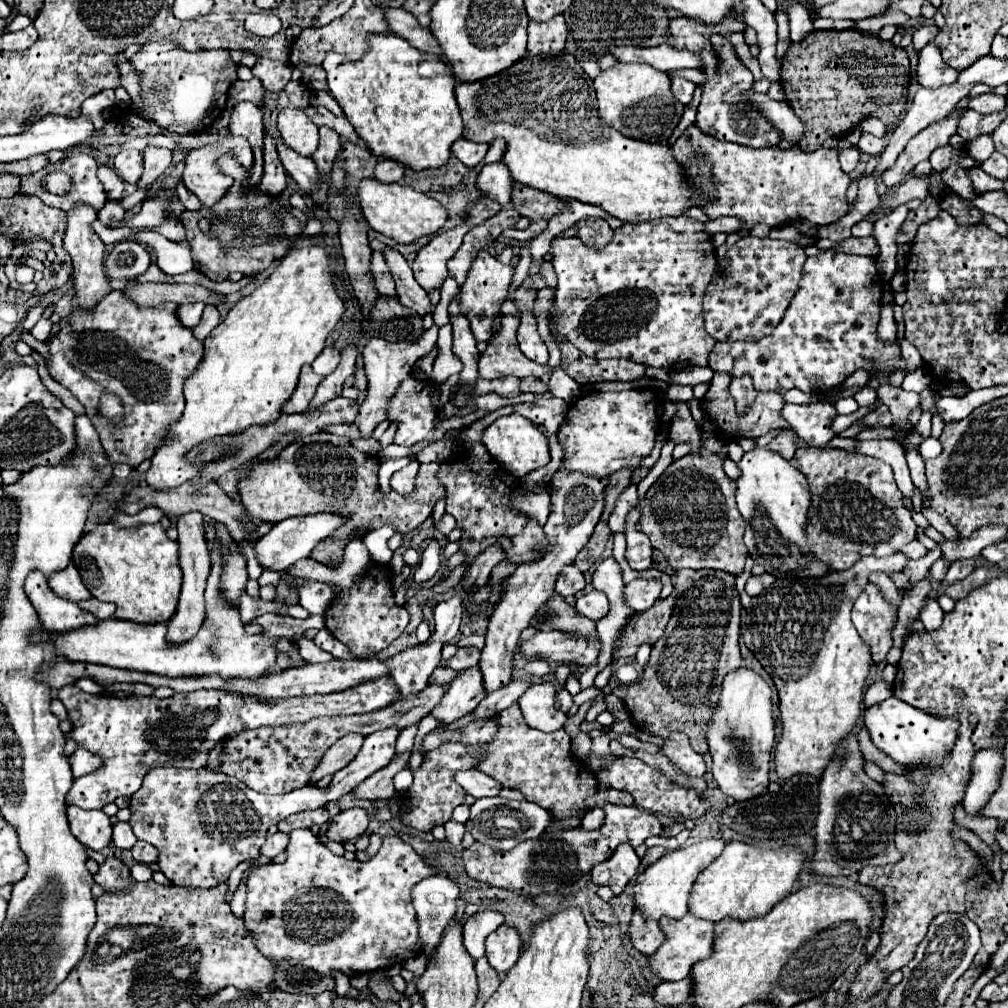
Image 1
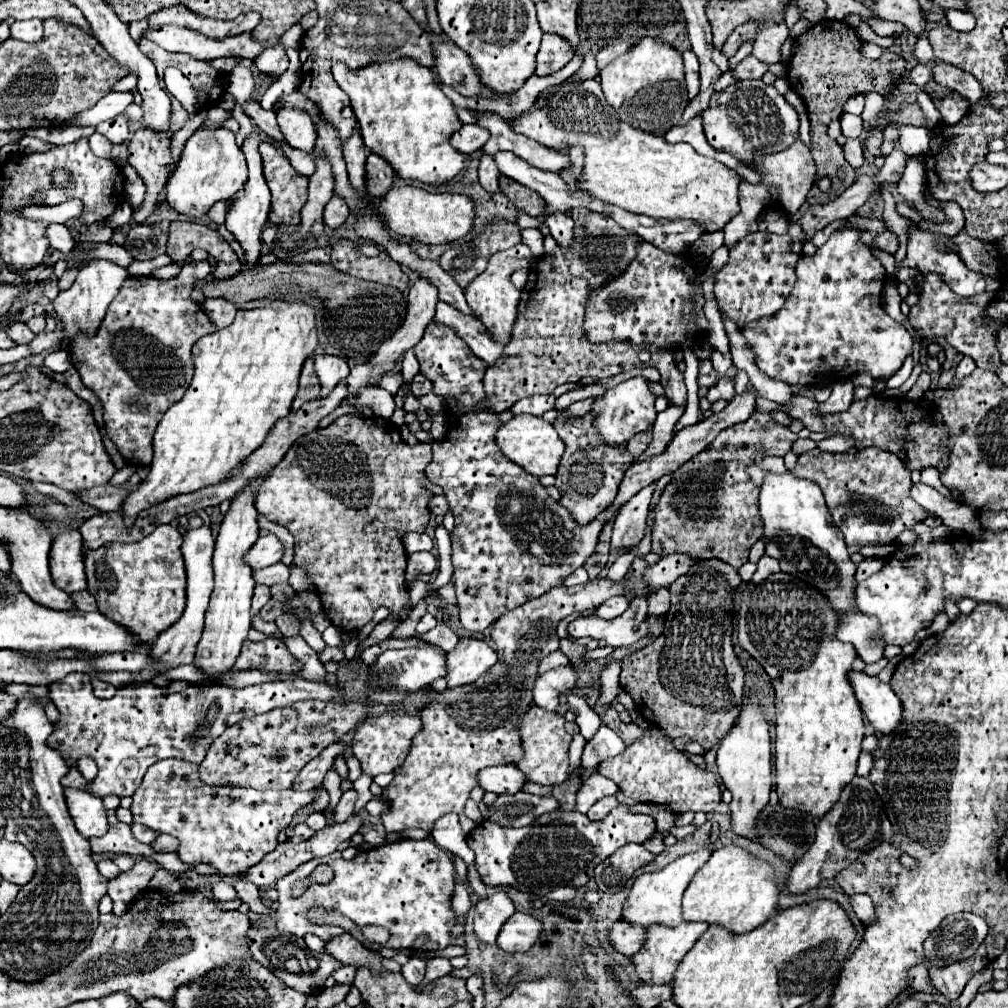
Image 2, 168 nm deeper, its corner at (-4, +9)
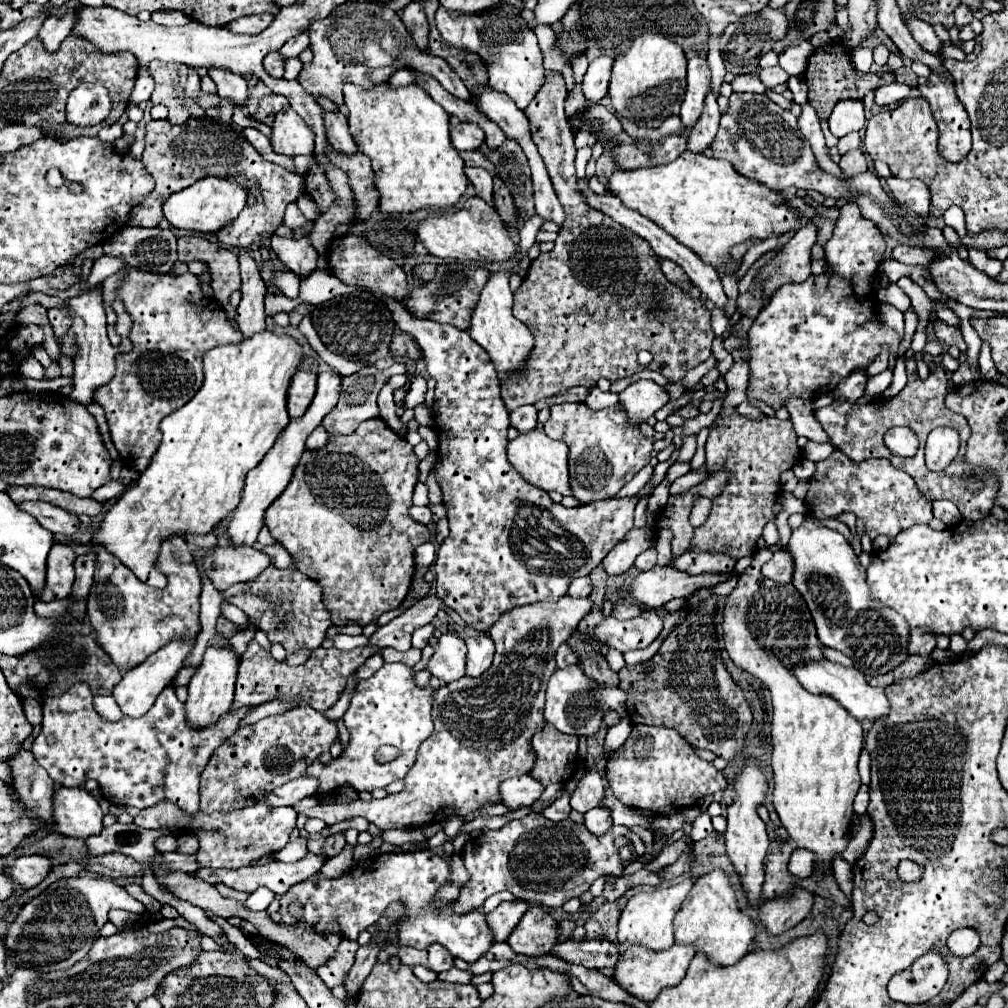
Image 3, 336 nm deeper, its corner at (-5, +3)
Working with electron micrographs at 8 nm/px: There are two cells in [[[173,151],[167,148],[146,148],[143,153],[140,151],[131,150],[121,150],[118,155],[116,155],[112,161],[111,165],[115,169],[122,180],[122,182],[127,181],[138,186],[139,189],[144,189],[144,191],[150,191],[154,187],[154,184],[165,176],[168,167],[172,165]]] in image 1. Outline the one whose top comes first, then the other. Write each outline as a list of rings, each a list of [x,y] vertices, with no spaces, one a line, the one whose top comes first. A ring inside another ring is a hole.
[[[146,148],[143,151],[143,168],[142,176],[135,185],[144,191],[150,191],[154,184],[165,176],[168,167],[172,165],[173,151],[167,148]]]
[[[135,149],[121,150],[112,159],[111,165],[122,182],[127,181],[128,183],[136,184],[140,180],[142,172],[144,172],[143,153],[135,151]]]

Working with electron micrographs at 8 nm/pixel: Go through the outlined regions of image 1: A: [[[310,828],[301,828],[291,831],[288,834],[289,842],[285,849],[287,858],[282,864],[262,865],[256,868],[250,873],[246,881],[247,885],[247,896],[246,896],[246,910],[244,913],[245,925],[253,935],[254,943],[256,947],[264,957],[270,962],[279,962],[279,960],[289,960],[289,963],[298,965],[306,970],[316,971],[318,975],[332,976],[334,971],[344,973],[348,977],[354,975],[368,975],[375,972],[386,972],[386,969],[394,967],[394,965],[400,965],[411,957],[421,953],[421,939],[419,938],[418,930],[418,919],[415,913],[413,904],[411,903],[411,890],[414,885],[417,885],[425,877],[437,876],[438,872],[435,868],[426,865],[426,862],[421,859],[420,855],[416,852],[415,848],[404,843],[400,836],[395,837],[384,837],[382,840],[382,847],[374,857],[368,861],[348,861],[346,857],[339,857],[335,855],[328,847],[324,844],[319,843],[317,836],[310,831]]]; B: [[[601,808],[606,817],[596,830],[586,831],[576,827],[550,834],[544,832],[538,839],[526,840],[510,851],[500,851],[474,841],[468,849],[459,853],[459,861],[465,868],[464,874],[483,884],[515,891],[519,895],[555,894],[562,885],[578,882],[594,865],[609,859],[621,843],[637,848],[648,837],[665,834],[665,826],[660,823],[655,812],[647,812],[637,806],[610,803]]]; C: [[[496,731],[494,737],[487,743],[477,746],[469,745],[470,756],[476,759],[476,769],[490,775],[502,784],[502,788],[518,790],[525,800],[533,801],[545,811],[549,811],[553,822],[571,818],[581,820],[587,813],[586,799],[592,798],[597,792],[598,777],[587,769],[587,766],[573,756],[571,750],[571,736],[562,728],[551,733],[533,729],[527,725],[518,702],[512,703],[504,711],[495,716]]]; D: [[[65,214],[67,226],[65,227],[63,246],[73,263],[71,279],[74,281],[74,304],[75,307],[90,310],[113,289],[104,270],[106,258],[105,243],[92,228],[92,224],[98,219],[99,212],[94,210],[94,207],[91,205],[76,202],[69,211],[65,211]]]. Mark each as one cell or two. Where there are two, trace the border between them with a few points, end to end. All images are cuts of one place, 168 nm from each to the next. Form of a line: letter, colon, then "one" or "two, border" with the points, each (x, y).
A: one
B: one
C: one
D: one

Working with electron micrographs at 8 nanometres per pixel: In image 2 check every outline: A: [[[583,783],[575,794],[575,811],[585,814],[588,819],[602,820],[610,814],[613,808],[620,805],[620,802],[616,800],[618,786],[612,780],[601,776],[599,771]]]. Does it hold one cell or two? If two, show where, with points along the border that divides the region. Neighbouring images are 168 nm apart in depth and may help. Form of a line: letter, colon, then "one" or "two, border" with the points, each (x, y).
A: two, border (615, 796), (605, 795), (601, 797), (586, 814)

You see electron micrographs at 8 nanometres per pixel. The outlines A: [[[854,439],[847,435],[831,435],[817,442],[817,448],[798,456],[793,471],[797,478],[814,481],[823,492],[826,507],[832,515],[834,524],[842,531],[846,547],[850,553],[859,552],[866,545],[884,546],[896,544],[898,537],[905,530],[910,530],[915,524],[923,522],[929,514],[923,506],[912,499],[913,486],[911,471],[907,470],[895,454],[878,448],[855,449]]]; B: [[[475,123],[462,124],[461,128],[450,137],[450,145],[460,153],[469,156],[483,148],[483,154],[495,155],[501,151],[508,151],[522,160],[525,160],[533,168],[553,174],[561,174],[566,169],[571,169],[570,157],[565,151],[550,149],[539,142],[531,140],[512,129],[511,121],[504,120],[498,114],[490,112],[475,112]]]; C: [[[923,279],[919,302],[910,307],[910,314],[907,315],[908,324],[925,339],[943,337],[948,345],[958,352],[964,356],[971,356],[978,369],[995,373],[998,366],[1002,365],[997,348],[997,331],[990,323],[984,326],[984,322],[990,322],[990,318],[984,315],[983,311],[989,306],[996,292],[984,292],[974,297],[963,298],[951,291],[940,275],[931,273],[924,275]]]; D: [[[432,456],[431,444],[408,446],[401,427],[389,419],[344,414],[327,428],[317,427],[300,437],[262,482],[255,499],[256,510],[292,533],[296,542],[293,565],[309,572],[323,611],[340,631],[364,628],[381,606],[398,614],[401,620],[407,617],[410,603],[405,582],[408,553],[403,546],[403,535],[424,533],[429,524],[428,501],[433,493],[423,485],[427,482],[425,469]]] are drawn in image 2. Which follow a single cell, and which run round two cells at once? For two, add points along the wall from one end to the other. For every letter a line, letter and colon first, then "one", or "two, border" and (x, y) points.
A: two, border (852, 448), (838, 452), (825, 451), (821, 448), (817, 449)
B: two, border (475, 124), (484, 127), (488, 131), (489, 138), (483, 144), (483, 147)
C: one
D: one

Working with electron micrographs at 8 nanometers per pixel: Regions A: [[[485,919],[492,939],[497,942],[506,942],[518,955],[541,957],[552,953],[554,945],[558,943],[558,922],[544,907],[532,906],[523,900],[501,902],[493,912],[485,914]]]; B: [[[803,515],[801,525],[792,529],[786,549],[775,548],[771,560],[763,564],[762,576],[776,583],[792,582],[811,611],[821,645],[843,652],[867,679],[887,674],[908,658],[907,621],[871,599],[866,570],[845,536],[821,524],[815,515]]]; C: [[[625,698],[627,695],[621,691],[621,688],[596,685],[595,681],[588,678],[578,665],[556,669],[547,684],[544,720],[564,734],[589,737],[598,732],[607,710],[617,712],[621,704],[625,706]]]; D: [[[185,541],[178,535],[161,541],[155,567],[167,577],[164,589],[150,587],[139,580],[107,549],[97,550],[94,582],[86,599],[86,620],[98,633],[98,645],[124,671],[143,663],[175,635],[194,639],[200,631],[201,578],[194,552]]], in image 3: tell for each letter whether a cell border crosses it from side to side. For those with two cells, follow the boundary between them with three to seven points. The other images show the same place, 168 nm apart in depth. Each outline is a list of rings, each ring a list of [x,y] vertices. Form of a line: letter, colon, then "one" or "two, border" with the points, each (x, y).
A: two, border (530, 905), (522, 914), (520, 920), (506, 938), (506, 941)
B: two, border (786, 549), (785, 551), (790, 556), (793, 565), (791, 580)
C: one
D: one

